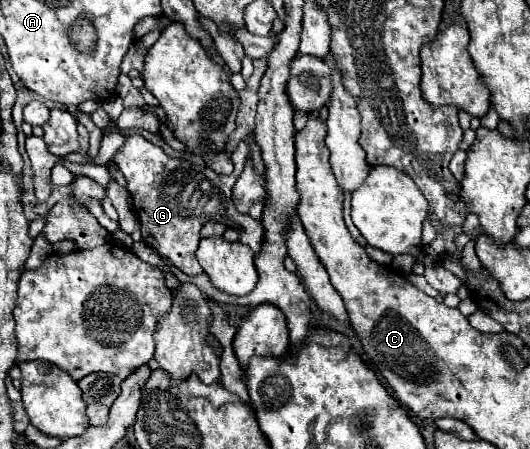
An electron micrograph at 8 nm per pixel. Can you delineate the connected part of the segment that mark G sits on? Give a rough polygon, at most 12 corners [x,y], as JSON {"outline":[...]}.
{"outline":[[139,134],[113,158],[143,240],[187,276],[199,230],[239,228],[261,252],[261,220],[201,158],[171,158]]}

